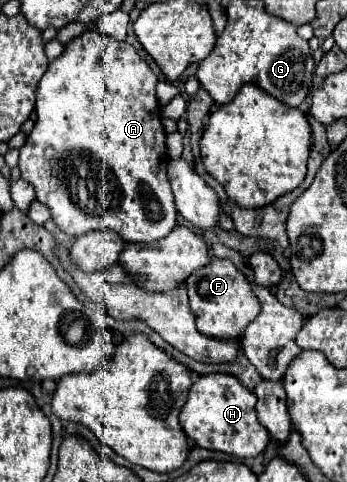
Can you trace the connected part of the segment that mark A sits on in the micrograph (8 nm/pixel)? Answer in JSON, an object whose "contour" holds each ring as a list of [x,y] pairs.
{"contour":[[[92,29],[86,31],[82,37],[72,39],[70,43],[64,45],[64,53],[54,59],[46,73],[42,75],[38,89],[36,89],[36,125],[32,129],[32,133],[28,135],[26,145],[20,149],[20,171],[22,171],[22,179],[28,181],[30,185],[34,185],[36,189],[36,197],[40,203],[48,205],[52,211],[52,221],[66,231],[72,237],[80,237],[88,231],[94,229],[110,229],[114,233],[118,233],[124,241],[132,243],[132,241],[140,241],[140,243],[150,243],[150,241],[158,241],[164,239],[174,227],[176,227],[176,205],[174,205],[174,197],[172,197],[172,189],[170,189],[170,181],[166,175],[166,161],[160,161],[166,155],[166,131],[162,127],[162,119],[160,119],[160,105],[158,99],[154,95],[156,89],[156,75],[152,73],[152,69],[146,65],[146,61],[134,51],[132,45],[128,45],[126,41],[114,41],[110,37],[106,37],[100,29]]]}

